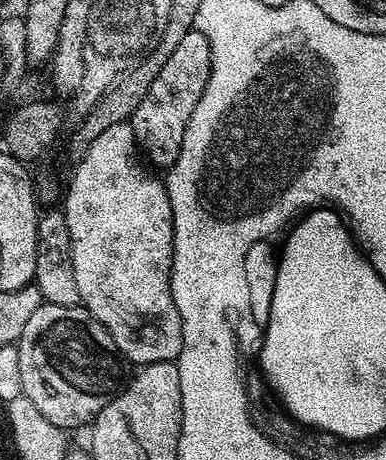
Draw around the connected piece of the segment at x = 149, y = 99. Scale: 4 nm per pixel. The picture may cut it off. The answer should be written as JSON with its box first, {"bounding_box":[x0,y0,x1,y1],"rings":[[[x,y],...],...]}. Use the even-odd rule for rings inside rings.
{"bounding_box":[131,31,210,171],"rings":[[[191,31],[178,43],[178,48],[166,59],[162,71],[158,71],[158,79],[146,91],[146,99],[138,103],[138,111],[134,111],[131,119],[137,150],[144,153],[161,171],[171,169],[182,151],[182,139],[186,135],[186,127],[190,123],[190,115],[194,115],[194,107],[198,107],[198,99],[202,99],[202,91],[206,91],[206,83],[210,79],[210,43],[206,35]]]}

